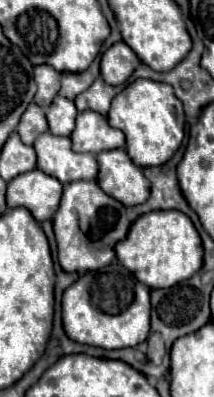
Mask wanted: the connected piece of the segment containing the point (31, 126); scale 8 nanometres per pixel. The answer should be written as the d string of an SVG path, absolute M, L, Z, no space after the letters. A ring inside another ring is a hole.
M32 103L32 105L26 109L26 113L22 115L22 121L20 121L20 125L18 125L18 133L20 133L20 137L22 137L22 143L32 145L34 139L36 139L40 133L44 133L44 131L48 131L46 113L44 113L42 107L38 107L36 103Z

